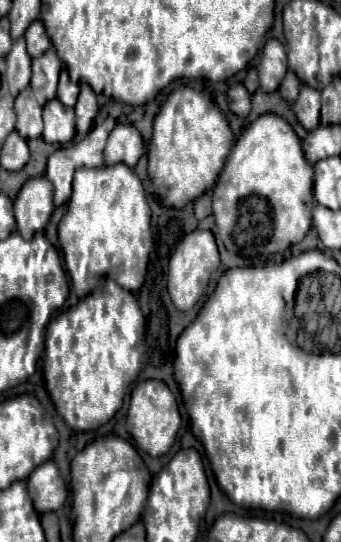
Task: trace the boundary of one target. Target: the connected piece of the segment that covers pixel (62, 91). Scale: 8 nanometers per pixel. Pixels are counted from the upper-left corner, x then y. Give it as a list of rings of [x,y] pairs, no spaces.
[[[63,70],[63,72],[61,72],[61,76],[59,76],[59,90],[57,90],[57,98],[59,98],[65,106],[73,106],[73,104],[75,104],[75,100],[77,100],[77,96],[79,96],[79,86],[77,86],[77,84],[73,84],[73,82],[69,80],[67,70]]]

